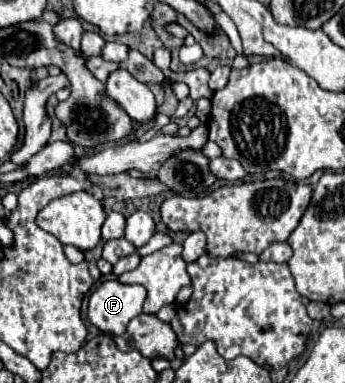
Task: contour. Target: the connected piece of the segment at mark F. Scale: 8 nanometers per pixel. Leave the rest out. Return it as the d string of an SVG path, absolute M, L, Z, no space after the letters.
M102 281L90 297L88 319L108 335L124 335L130 319L142 313L146 289L120 281Z

